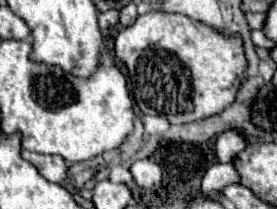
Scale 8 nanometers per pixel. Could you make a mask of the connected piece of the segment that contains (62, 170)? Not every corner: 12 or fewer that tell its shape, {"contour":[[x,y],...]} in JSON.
{"contour":[[22,151],[42,177],[62,183],[68,165],[60,155]]}

